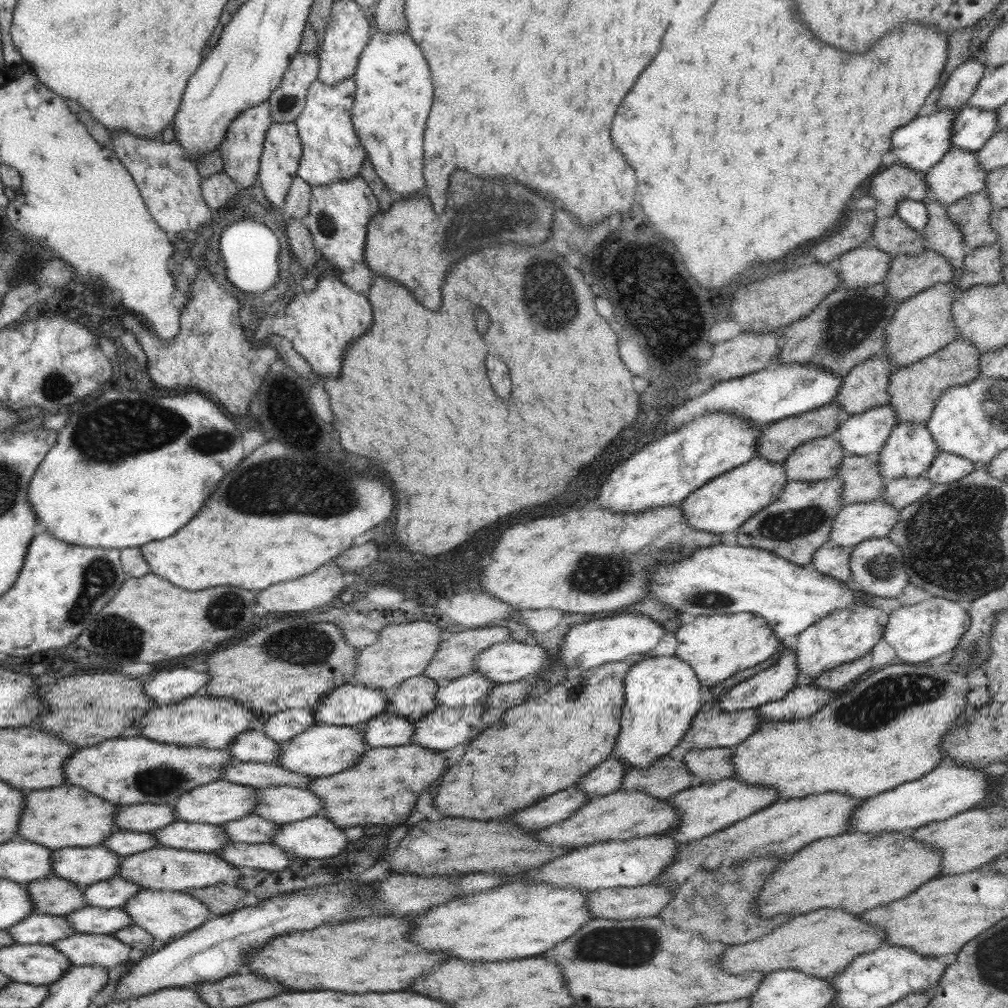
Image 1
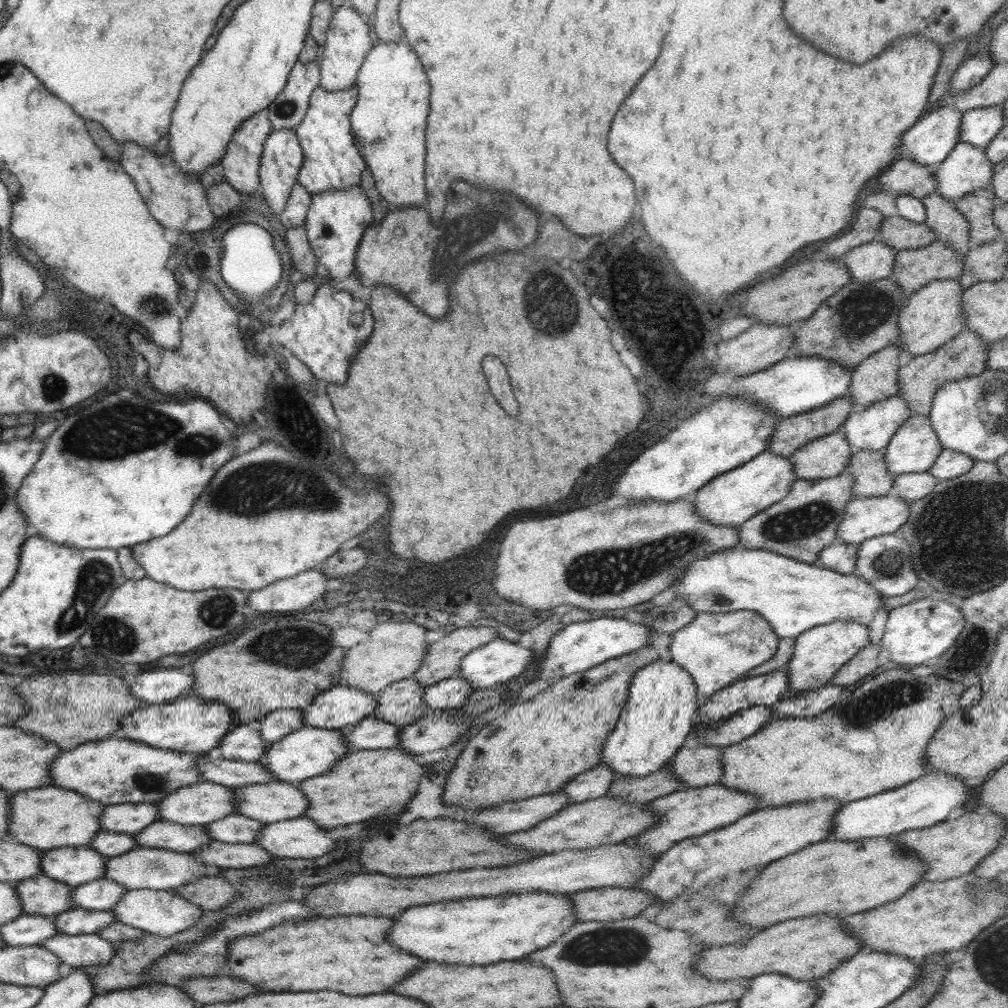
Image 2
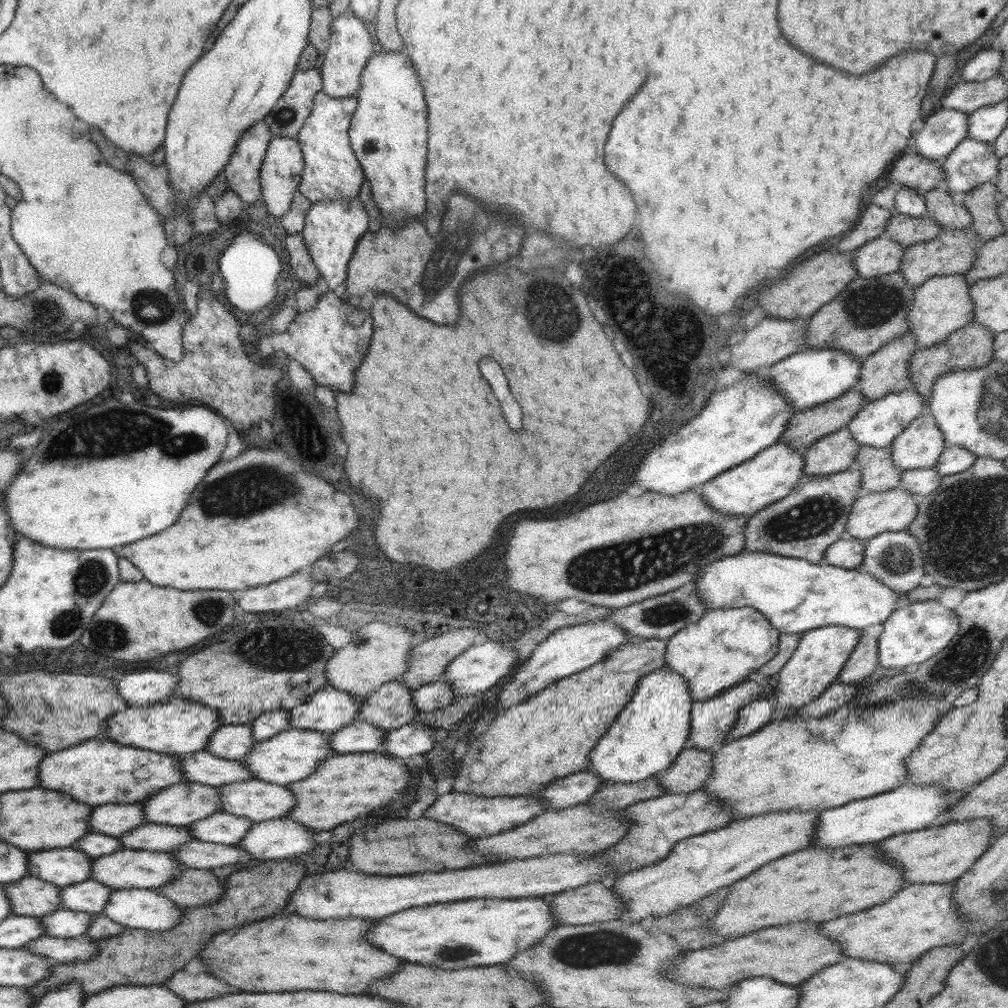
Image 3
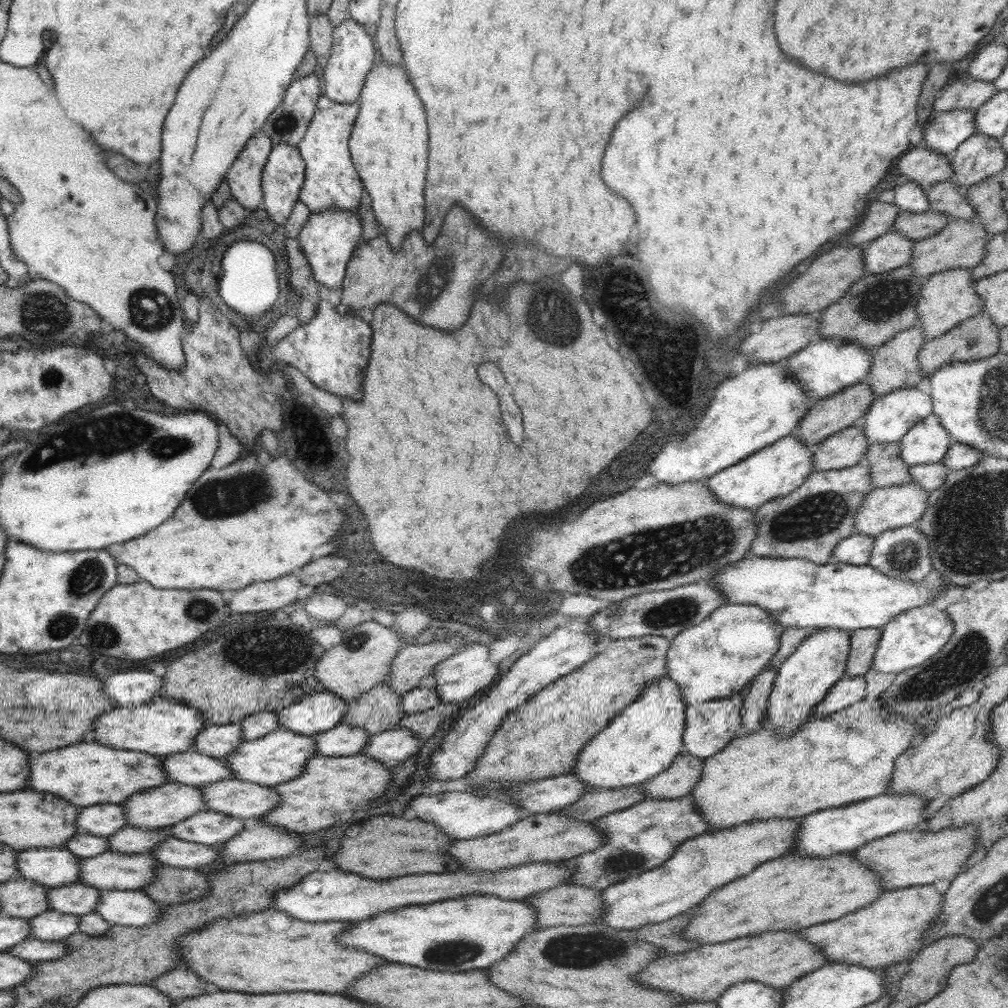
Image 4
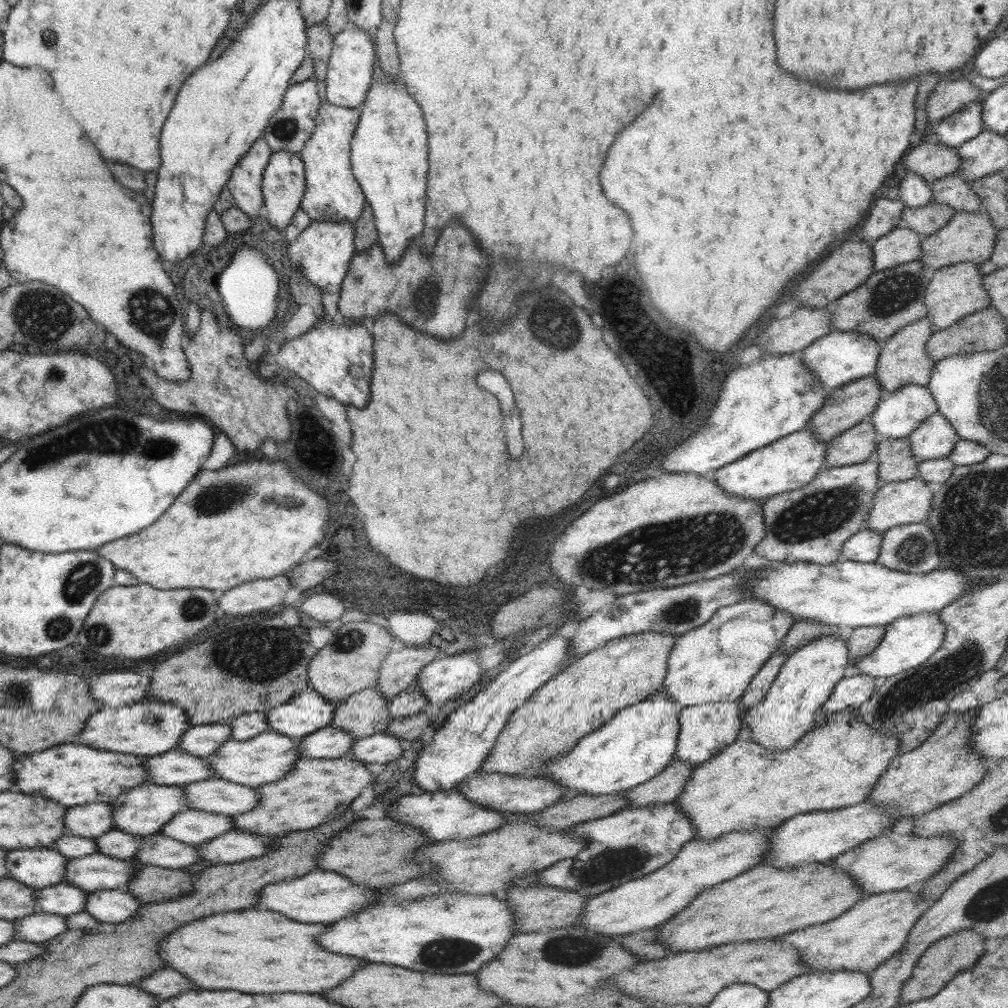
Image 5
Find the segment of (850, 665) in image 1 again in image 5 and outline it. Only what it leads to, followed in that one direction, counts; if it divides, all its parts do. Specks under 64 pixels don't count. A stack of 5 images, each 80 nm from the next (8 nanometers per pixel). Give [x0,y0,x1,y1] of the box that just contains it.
[846,626,887,666]

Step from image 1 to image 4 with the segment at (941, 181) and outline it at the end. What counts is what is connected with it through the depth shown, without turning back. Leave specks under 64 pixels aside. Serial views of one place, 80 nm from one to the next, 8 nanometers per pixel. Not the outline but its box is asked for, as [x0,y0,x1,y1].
[951,133,1006,190]

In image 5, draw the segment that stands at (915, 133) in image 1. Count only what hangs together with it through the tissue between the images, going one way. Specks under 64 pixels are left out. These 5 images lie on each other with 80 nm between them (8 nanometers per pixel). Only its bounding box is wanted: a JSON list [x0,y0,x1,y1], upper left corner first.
[936,101,983,150]

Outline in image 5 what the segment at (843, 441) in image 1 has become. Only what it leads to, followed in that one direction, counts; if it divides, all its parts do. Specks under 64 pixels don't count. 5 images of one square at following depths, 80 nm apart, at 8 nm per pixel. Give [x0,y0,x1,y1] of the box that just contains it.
[869,384,936,439]

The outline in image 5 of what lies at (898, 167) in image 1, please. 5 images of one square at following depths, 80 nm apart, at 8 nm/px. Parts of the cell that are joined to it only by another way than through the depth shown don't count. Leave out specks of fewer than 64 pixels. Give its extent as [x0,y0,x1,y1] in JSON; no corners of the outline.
[901,143,960,184]

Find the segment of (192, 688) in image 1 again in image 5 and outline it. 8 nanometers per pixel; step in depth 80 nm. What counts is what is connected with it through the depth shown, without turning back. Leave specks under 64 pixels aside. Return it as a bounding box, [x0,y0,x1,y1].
[89,672,151,708]

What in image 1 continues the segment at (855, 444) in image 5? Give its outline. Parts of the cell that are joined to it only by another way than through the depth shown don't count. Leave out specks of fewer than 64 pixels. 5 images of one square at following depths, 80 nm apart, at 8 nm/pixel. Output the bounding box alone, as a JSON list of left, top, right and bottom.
[782,436,846,481]

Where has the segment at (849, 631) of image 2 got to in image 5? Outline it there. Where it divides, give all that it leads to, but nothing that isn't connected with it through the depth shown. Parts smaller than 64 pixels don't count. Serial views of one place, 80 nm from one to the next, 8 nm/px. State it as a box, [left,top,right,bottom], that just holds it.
[740,634,848,752]

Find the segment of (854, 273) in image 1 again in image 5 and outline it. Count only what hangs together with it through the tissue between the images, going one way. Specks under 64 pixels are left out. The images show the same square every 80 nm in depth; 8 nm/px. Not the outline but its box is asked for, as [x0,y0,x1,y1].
[873,226,922,271]

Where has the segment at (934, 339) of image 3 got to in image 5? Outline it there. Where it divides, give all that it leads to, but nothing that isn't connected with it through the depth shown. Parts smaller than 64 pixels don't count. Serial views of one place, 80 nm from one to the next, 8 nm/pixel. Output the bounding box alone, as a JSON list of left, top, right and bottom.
[924,262,991,330]

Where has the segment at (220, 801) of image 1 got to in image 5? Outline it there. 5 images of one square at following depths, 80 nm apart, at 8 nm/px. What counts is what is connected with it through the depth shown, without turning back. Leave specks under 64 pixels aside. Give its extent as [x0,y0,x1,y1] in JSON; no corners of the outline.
[111,782,190,837]

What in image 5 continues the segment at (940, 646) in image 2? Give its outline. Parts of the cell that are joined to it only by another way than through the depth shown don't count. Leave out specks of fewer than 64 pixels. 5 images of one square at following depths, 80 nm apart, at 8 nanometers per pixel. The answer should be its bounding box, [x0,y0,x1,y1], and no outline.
[855,613,945,678]

